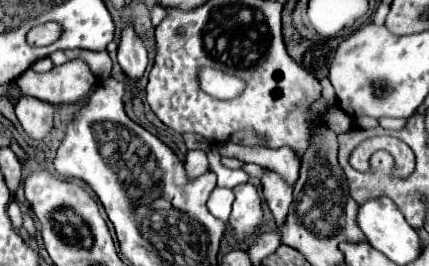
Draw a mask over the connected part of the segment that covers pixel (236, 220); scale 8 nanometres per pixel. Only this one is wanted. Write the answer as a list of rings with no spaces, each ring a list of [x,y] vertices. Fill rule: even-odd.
[[[251,183],[237,185],[233,193],[235,193],[235,203],[233,203],[233,213],[229,217],[229,223],[233,225],[235,235],[239,239],[245,239],[257,229],[257,225],[263,219],[261,197]]]

